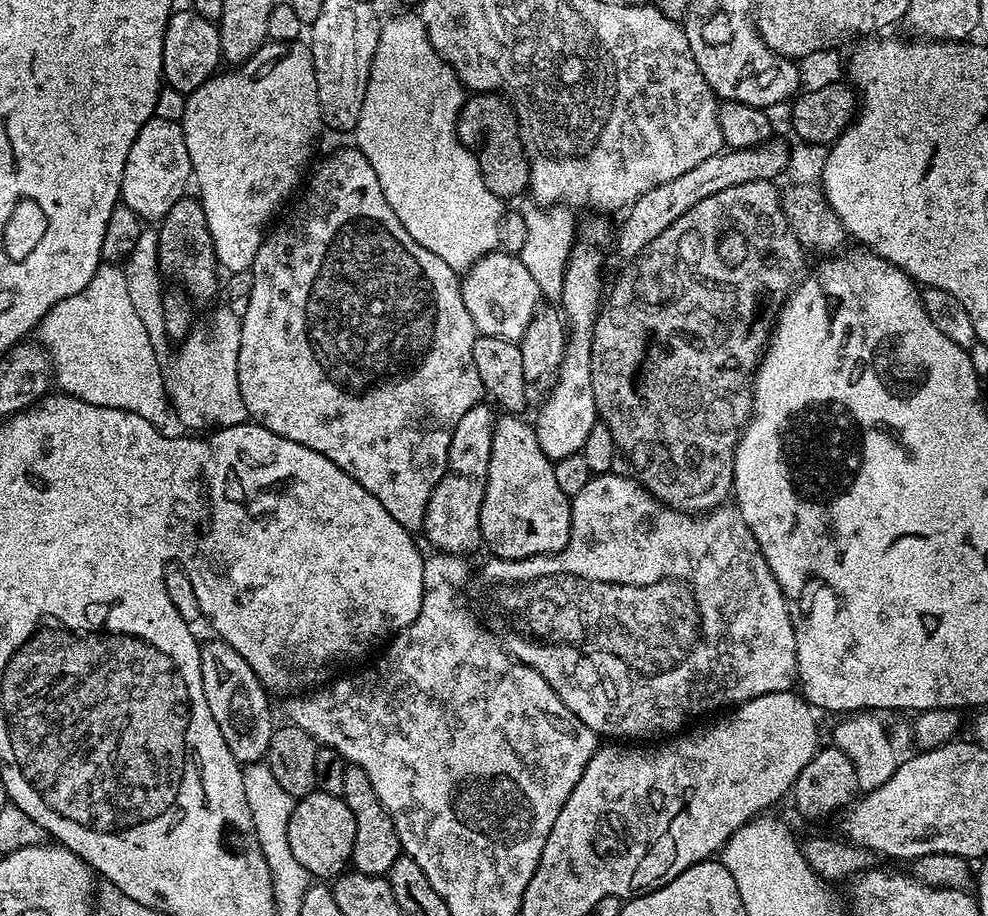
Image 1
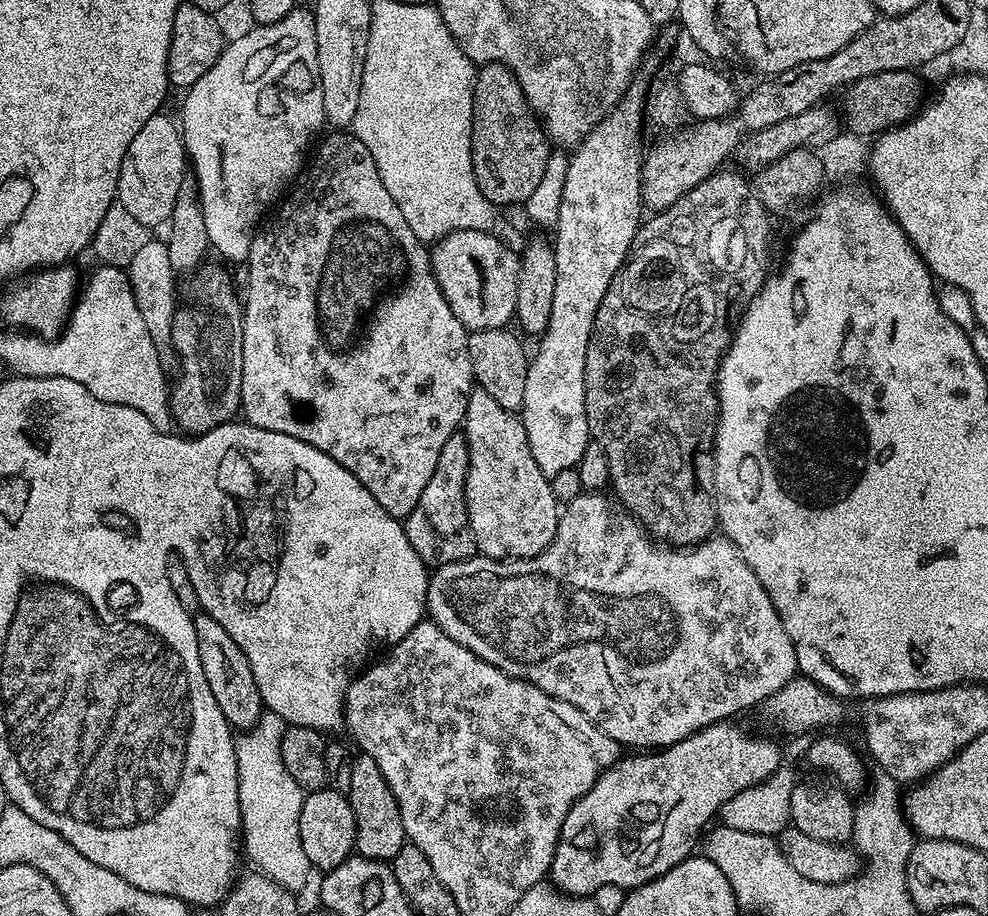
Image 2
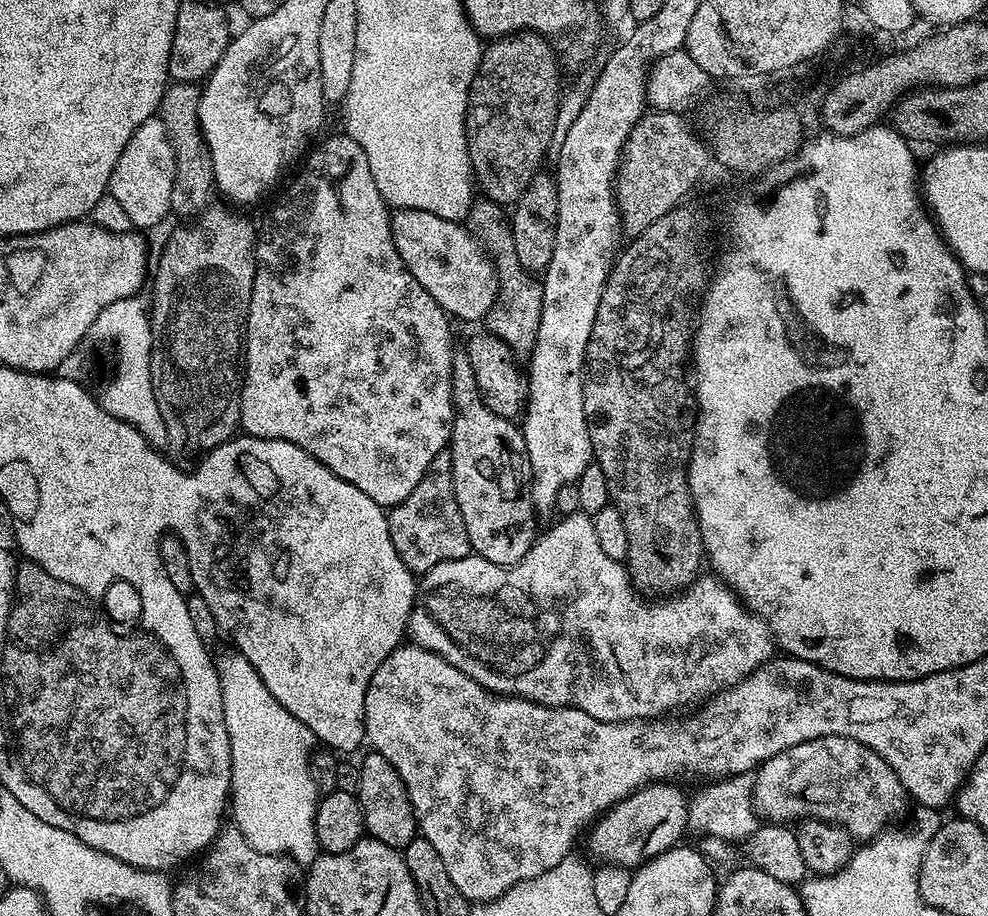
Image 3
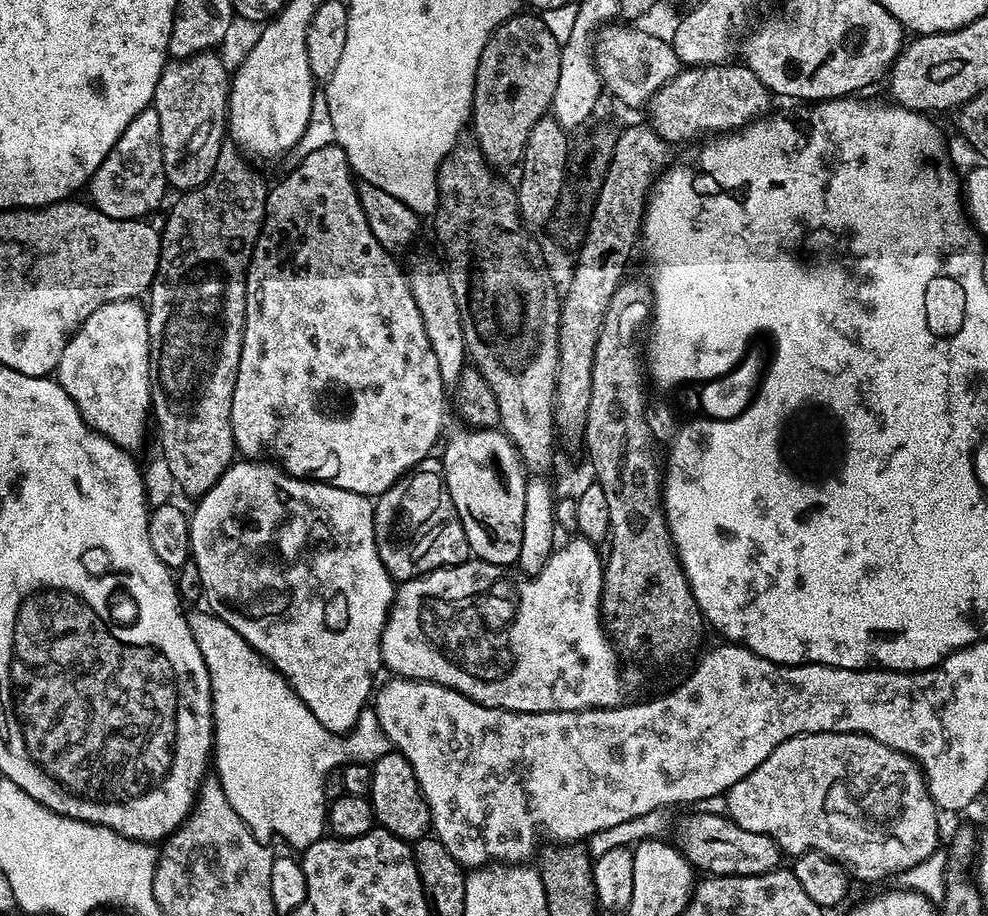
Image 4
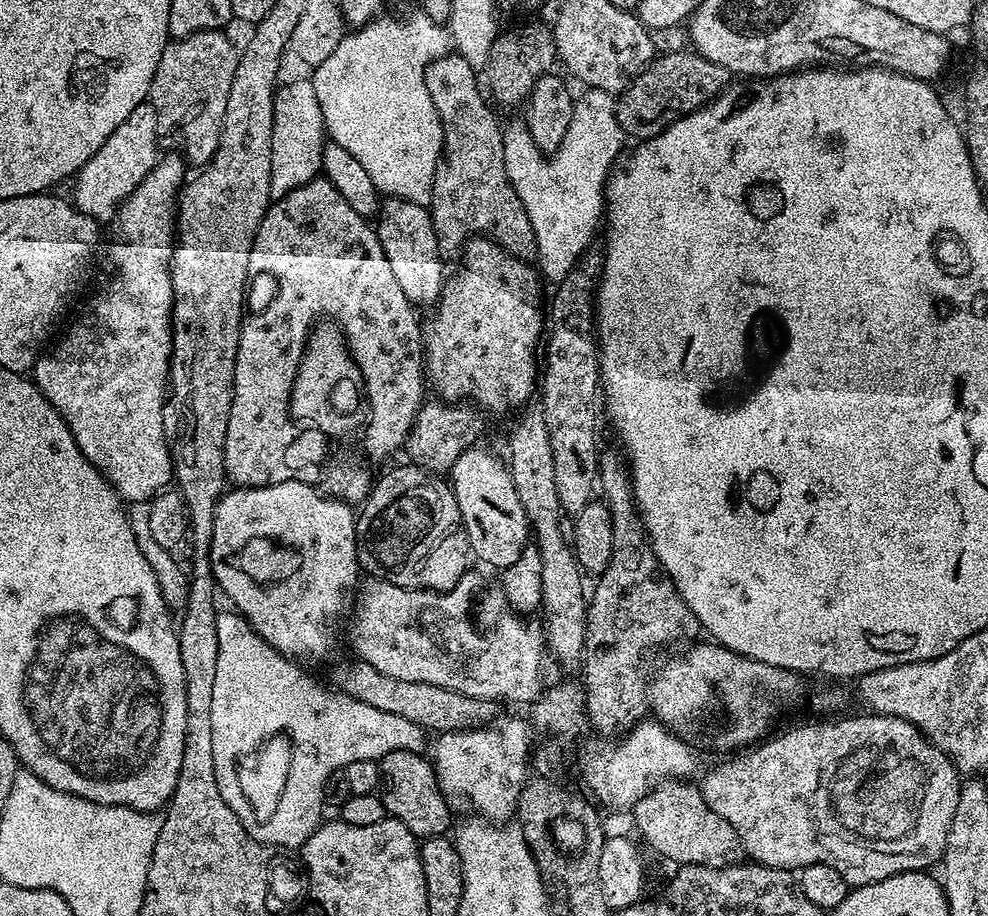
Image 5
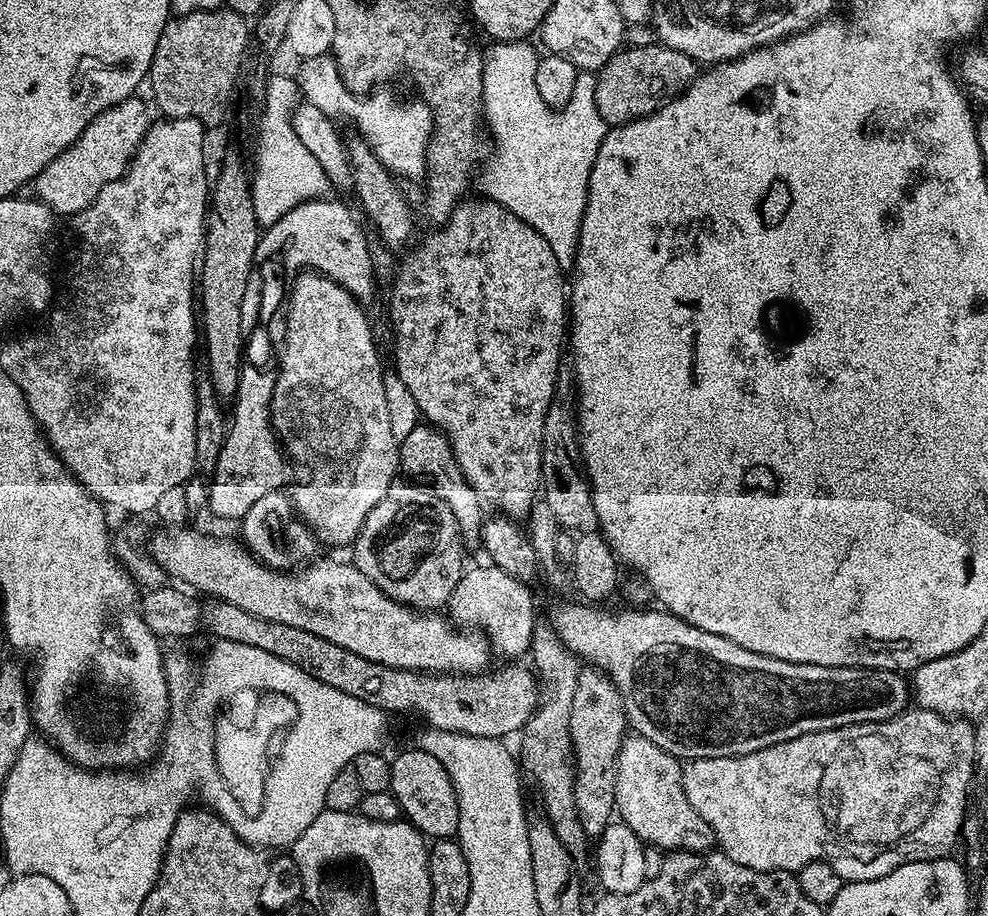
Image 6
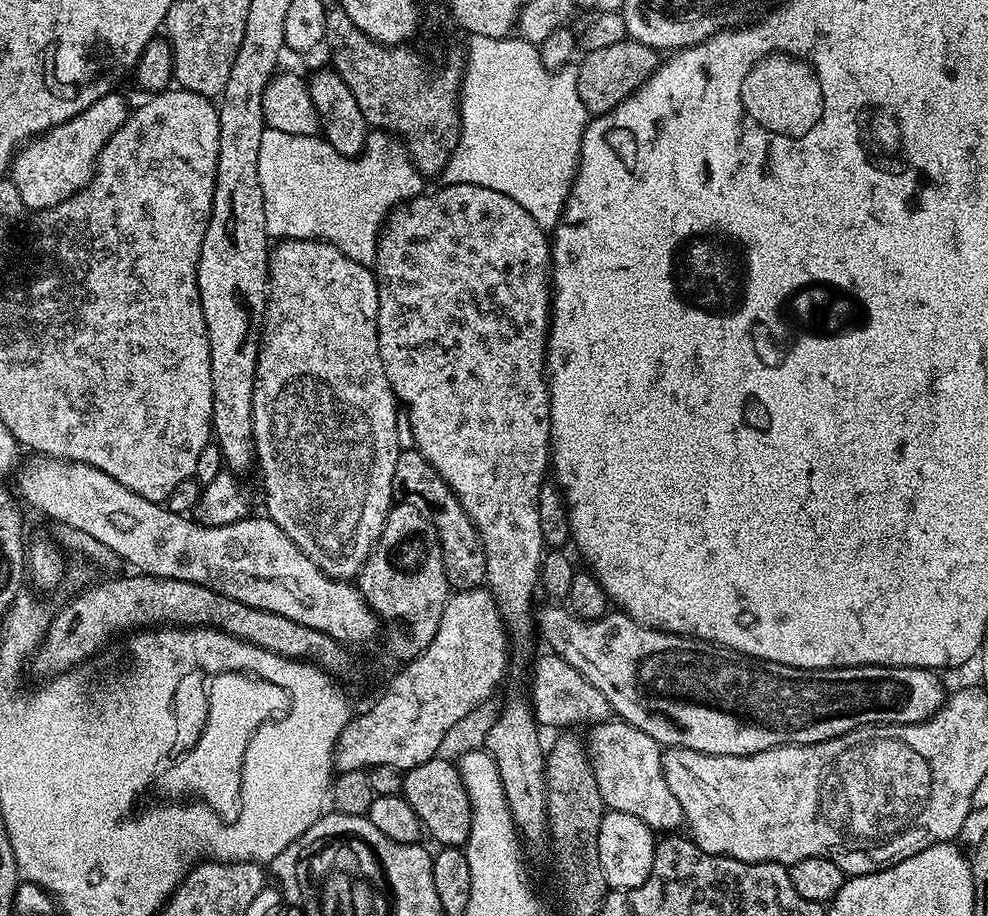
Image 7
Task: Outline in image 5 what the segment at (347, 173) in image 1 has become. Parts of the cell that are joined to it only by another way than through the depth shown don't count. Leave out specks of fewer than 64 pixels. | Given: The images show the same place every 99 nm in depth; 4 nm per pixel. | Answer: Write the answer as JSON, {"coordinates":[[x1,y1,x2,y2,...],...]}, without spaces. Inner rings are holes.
{"coordinates":[[326,178,310,180,290,190,284,196,273,199,269,204,266,214,260,220,260,225,256,231,256,237,250,250,250,262,257,269,269,272,276,279,276,293,272,296,272,301,265,306,261,312,256,312,247,317,241,323,240,337,238,338,238,350,236,351,236,365,234,366,234,394,232,395,232,405,230,406,230,422,226,422,226,446,224,447,224,474,229,481,233,480,236,488,261,488,270,486,278,482,295,480,307,468,312,468,315,464,320,464,324,460,324,443,326,437,323,432,307,430,300,433,297,421,293,420,292,413,289,412,290,394,294,386,294,378,298,374,300,360,304,357,304,347,308,344,308,333,312,331,318,318,334,318,344,332,344,337,348,340,348,349,352,351,352,356,356,360,356,365,360,367,360,377,364,379,364,391,367,403,370,405,370,419,367,421,364,432,364,448,376,460,384,460,391,452,396,452,405,447,408,439,408,432,412,429,412,423,416,420,416,412,421,404,425,403,424,388,426,392,426,377,424,374,424,342,422,339,422,320,416,317,417,309,402,294,402,286,398,286,398,281,394,278,394,273,390,271,390,262,386,262,386,254,376,237,375,227,365,217,358,214,358,210,353,210,346,198,338,194,332,183]]}

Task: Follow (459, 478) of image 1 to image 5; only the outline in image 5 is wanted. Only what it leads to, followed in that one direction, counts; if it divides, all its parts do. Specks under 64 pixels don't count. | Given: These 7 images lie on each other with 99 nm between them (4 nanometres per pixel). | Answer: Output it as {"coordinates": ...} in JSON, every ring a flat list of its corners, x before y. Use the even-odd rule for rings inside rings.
{"coordinates":[[411,462,392,468,373,483,356,518,356,559,372,578,387,578,394,586,428,588,432,592,449,592,469,571,468,535,458,510,452,485,443,475,427,472]]}

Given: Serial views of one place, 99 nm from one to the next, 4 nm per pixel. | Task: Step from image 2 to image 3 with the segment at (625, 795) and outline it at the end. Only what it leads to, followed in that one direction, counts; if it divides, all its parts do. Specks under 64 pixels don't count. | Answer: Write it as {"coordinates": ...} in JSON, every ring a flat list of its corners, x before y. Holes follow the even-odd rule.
{"coordinates":[[672,782,647,784,595,821,587,836,588,848,597,856,597,861,635,870,650,858,677,847,681,843,680,835,686,832,689,797,676,787,680,786]]}

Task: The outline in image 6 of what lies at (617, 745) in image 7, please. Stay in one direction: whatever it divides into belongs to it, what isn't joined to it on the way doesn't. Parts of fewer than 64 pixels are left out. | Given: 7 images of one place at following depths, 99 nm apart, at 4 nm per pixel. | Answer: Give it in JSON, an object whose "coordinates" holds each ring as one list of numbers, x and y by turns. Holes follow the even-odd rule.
{"coordinates":[[635,734,625,735,616,759,615,811,638,839,651,847,653,844,663,850,705,853,717,843,706,818,702,818,702,814,690,806,690,798,686,798,681,761]]}

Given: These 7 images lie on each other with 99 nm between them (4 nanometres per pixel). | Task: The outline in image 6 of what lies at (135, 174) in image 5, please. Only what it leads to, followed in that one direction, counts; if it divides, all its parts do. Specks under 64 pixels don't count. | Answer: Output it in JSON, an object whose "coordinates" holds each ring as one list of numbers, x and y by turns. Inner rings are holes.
{"coordinates":[[139,95,131,96,98,114,70,147,62,150,54,162,38,173,34,181,35,195,43,204,50,206,57,217,77,216,94,202,94,198,98,198,98,194,102,194,102,186,127,172,150,123,148,108,140,99]]}

